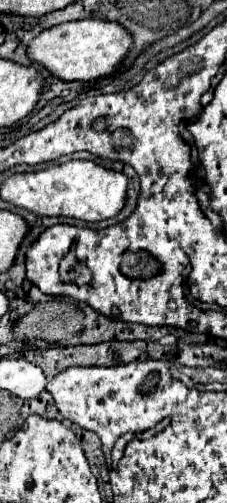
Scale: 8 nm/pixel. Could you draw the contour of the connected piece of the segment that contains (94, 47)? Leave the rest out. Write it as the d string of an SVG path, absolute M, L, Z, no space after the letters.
M76 20L76 22L64 22L48 30L42 30L28 44L28 58L44 66L50 72L50 76L62 82L94 80L114 72L118 64L124 60L130 44L132 44L130 34L116 22Z

